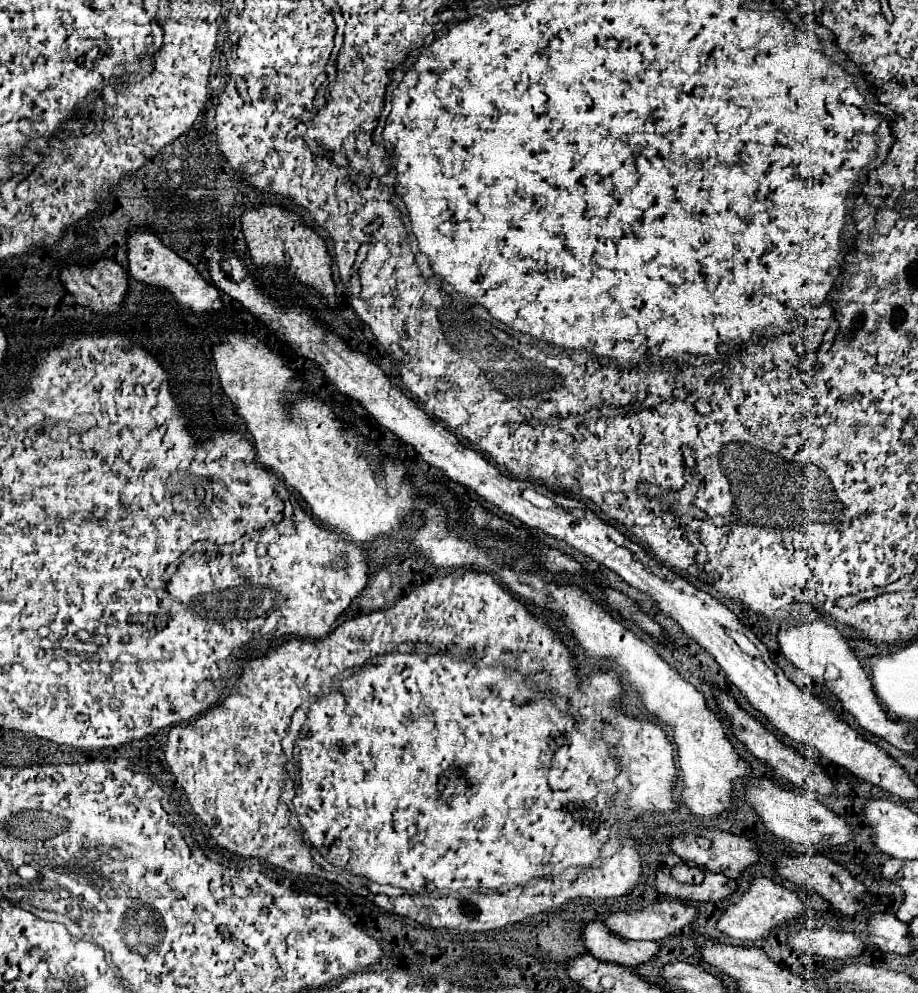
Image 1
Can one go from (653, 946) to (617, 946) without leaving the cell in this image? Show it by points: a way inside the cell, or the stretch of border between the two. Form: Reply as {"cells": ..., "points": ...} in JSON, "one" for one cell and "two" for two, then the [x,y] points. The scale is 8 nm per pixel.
{"cells":"one","points":[[643,954]]}

